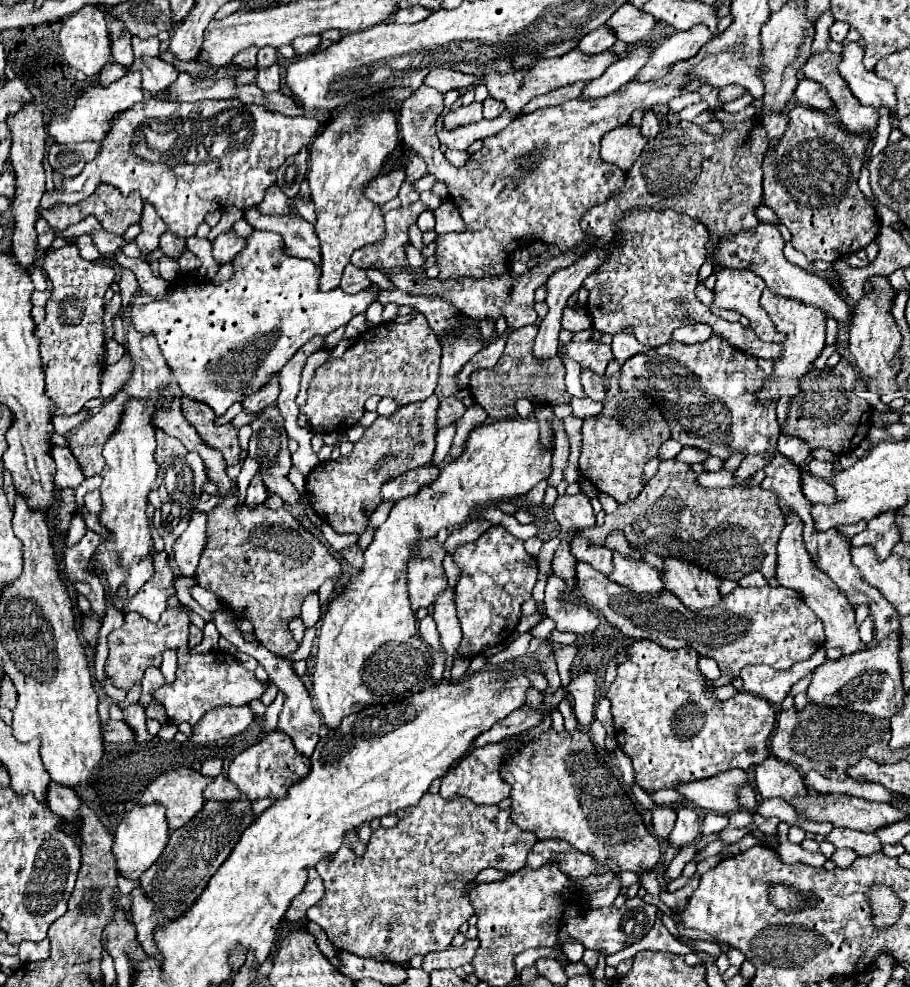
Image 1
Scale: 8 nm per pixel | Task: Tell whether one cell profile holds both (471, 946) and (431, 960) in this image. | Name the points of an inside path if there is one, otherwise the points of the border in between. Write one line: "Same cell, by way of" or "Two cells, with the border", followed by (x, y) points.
Same cell, by way of (451, 954)

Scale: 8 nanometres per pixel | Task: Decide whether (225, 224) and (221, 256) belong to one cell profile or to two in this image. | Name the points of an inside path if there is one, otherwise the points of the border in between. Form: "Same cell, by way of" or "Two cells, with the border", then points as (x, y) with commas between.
Two cells, with the border (213, 243), (214, 240), (216, 240), (216, 238), (220, 234), (224, 234), (224, 232), (229, 232), (230, 230), (232, 230)

